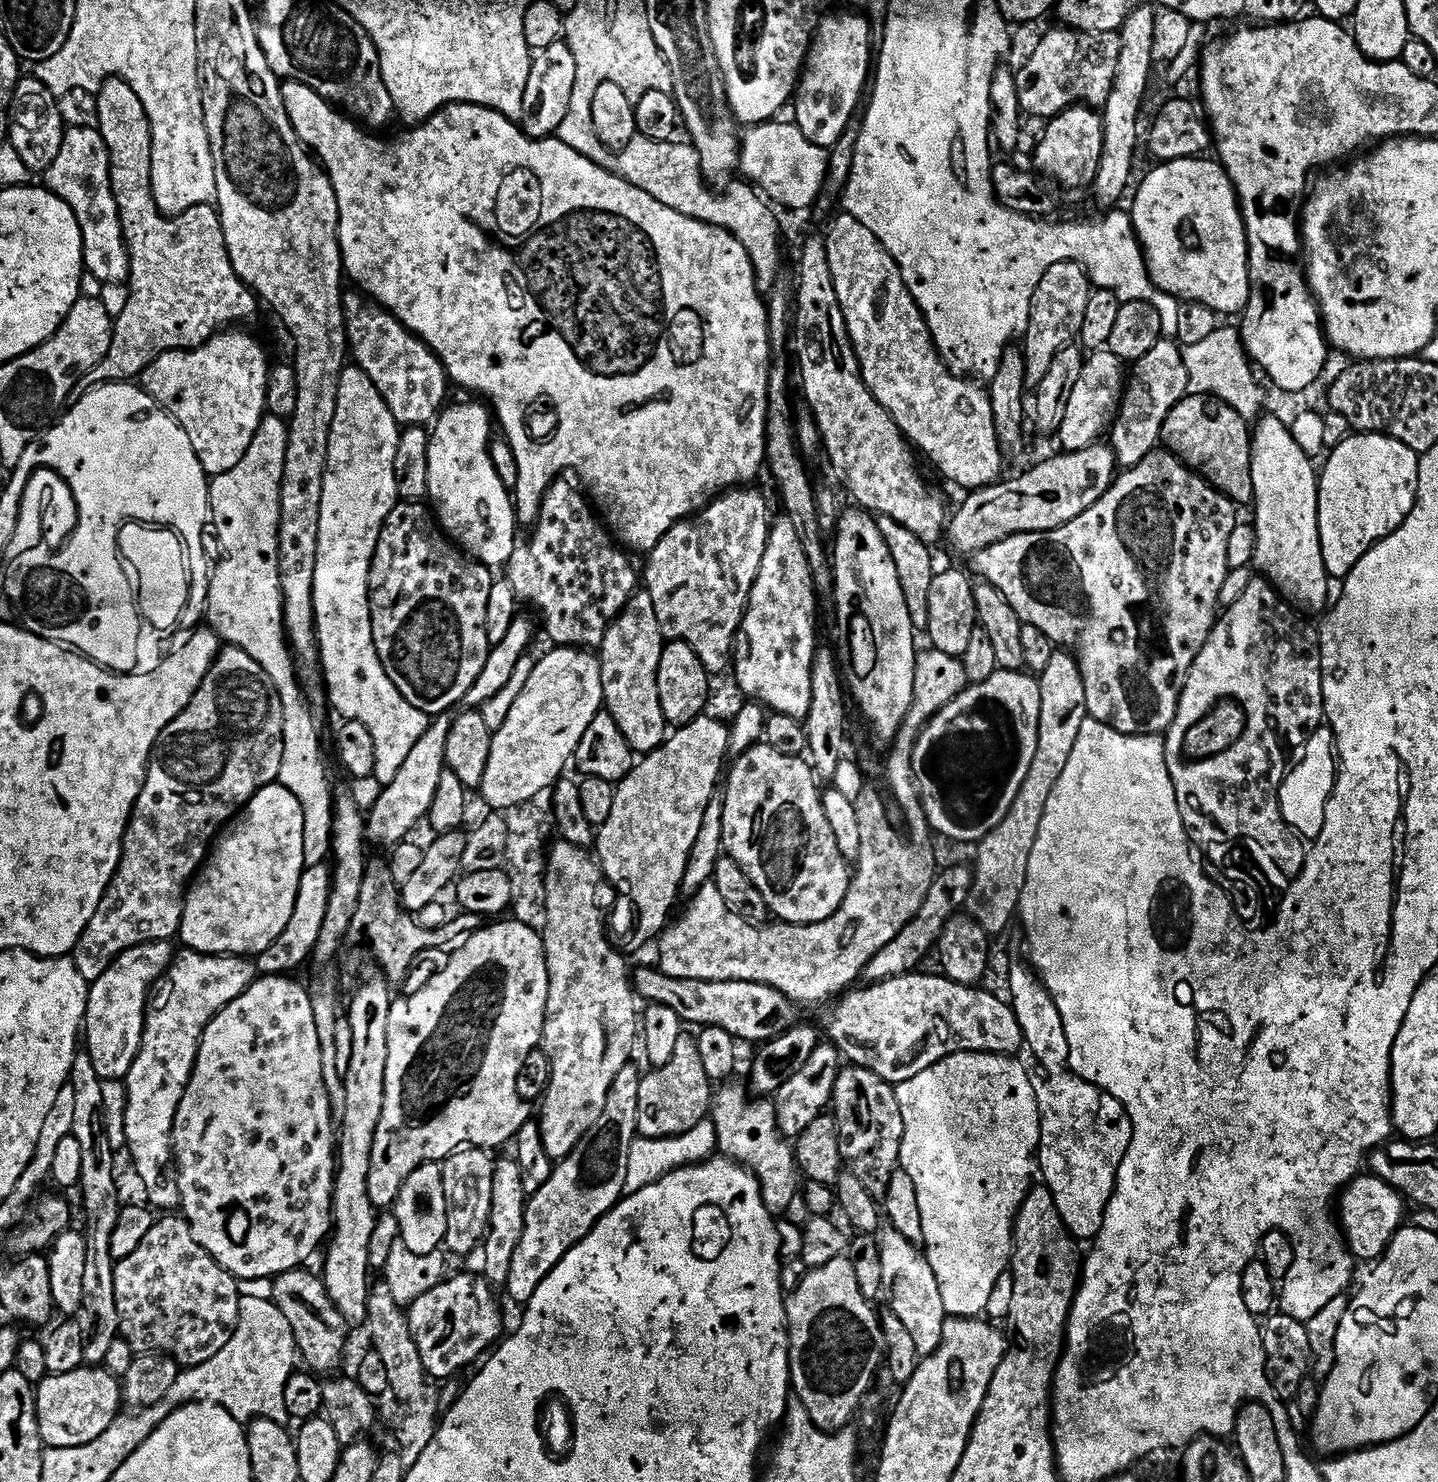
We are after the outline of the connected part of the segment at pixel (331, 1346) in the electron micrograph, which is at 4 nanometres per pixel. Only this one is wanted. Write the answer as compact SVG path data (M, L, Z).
M299 1268L282 1273L273 1279L271 1299L286 1317L286 1322L294 1332L294 1340L299 1357L308 1364L307 1369L320 1376L332 1373L340 1364L350 1326L342 1318L329 1298L323 1279Z

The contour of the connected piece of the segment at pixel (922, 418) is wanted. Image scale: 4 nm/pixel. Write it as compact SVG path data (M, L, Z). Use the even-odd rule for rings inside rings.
M840 214L829 226L826 247L834 290L838 294L840 308L844 311L844 321L848 327L848 336L852 339L852 349L856 352L856 361L860 363L860 377L864 379L870 394L894 418L909 445L917 449L920 447L928 455L929 462L950 483L957 484L963 490L986 488L997 483L1001 479L1000 471L1006 468L1006 461L1000 453L999 440L995 434L989 393L957 373L948 371L932 343L924 315L902 282L902 274L894 258L890 258L878 238L874 238L866 226L847 214Z

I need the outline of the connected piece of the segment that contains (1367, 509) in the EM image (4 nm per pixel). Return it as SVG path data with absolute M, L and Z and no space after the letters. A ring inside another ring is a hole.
M1366 432L1363 434L1348 434L1348 437L1341 442L1340 446L1327 453L1328 461L1321 467L1318 472L1318 526L1320 527L1320 546L1322 548L1322 562L1326 564L1326 570L1329 577L1333 581L1343 581L1344 577L1350 574L1350 570L1354 570L1360 565L1365 556L1371 553L1372 549L1377 547L1381 542L1387 540L1390 534L1394 534L1394 530L1398 530L1398 526L1402 526L1402 522L1406 522L1406 518L1410 514L1410 510L1414 510L1416 505L1416 491L1418 490L1418 470L1420 469L1420 456L1414 450L1410 450L1410 446L1402 446L1402 442L1398 442L1389 436L1379 436L1376 432Z

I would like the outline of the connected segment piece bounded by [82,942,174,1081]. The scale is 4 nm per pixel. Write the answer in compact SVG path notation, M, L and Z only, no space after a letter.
M153 942L127 948L113 960L112 965L102 975L91 981L82 1036L85 1041L88 1039L86 1051L90 1062L94 1062L94 1070L100 1076L101 1081L123 1081L127 1077L130 1066L134 1066L134 1058L140 1052L140 1043L144 1037L144 1018L148 1011L150 993L160 977L168 971L169 965L172 964L174 955L172 946L168 942Z

